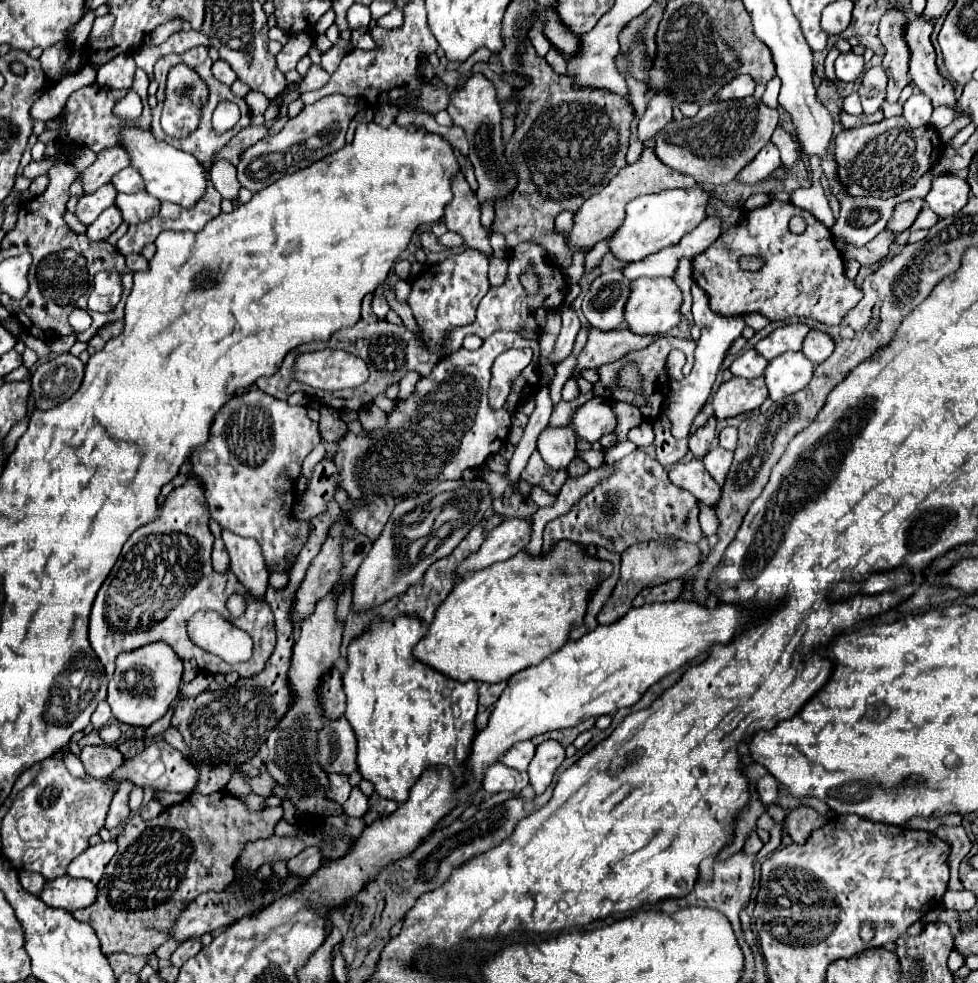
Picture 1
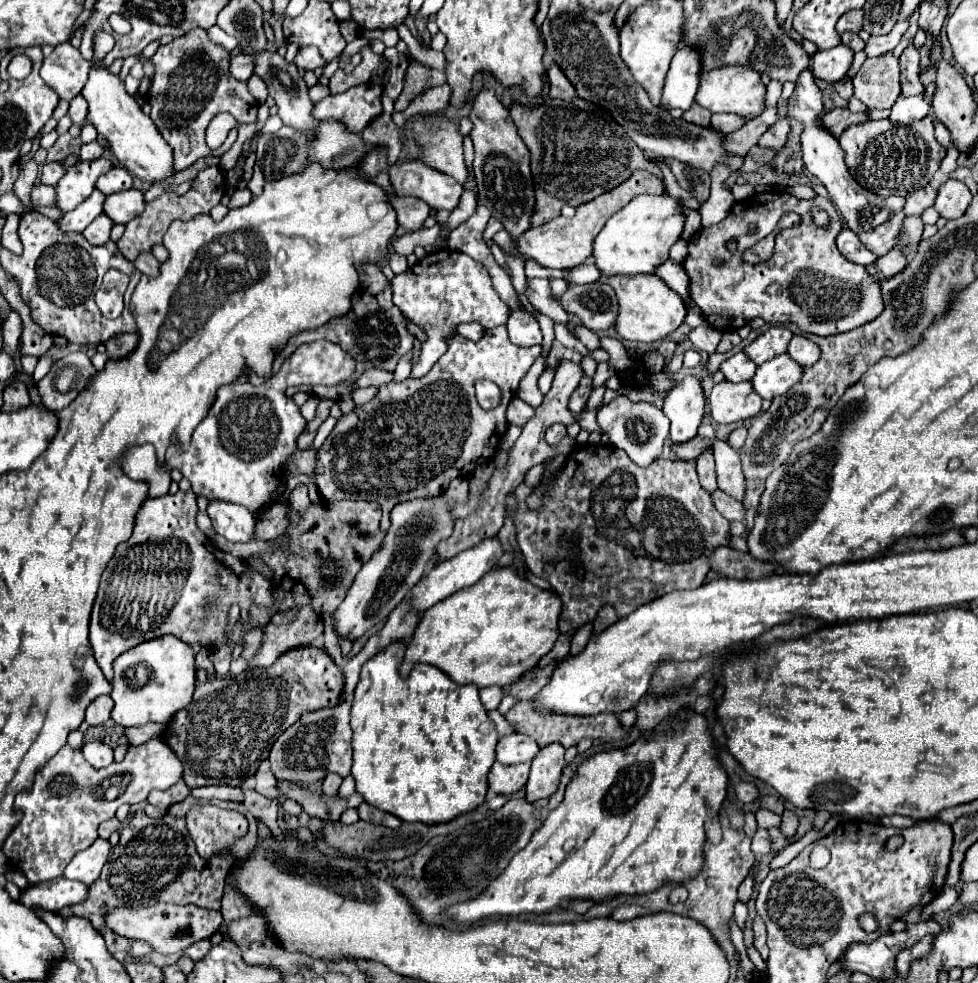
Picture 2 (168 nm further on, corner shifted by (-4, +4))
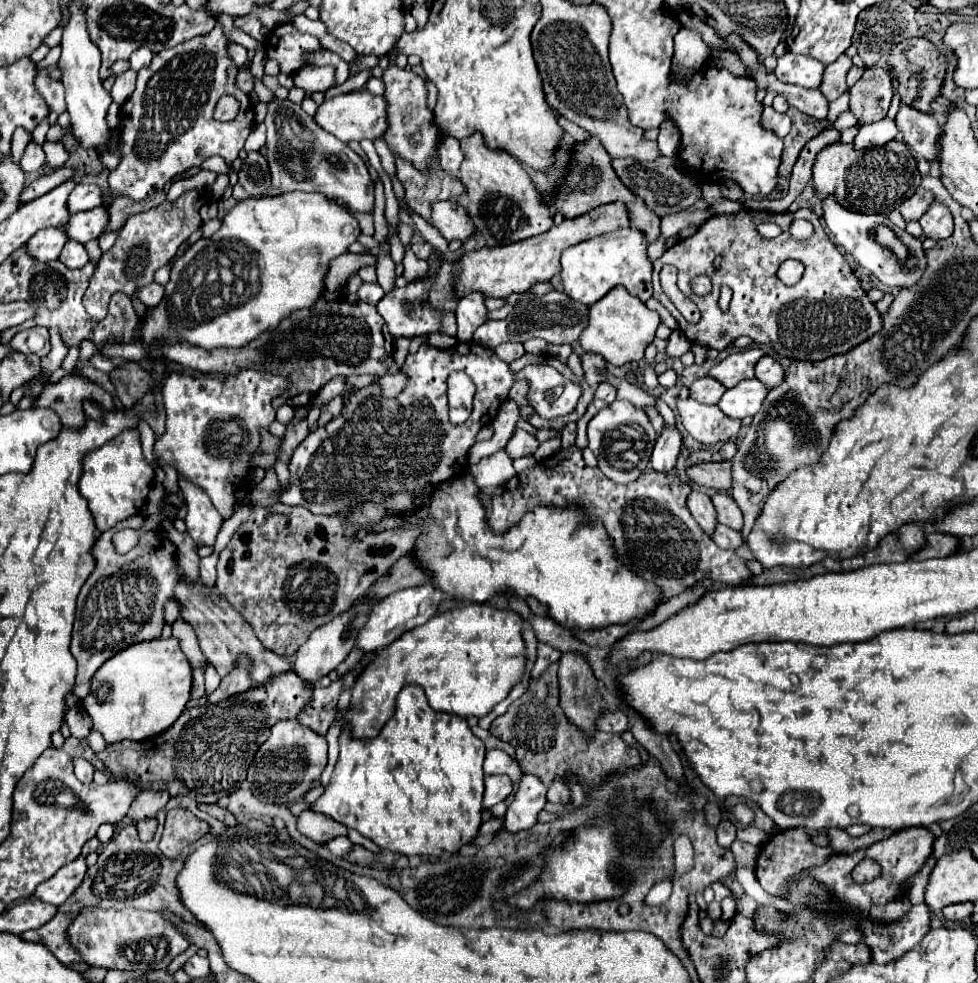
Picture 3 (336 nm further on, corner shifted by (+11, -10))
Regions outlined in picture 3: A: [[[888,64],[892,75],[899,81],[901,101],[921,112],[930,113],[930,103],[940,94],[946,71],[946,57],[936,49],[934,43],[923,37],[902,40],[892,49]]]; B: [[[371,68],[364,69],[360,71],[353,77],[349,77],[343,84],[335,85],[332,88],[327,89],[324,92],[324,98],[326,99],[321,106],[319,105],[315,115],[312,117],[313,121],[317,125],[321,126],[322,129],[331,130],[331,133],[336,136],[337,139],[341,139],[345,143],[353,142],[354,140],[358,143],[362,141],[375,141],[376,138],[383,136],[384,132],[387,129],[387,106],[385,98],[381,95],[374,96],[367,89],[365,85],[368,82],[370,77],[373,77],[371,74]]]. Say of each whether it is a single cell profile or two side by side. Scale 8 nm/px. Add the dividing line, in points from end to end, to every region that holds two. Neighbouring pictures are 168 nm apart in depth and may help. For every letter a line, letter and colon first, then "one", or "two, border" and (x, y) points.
A: one
B: two, border (364, 88), (343, 92), (326, 100)

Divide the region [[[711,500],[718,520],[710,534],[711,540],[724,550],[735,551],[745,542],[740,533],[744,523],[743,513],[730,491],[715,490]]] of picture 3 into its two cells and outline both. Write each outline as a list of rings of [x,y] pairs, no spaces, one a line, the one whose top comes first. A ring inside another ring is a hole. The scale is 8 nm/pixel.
[[[715,490],[711,500],[717,513],[718,523],[725,524],[733,530],[741,531],[744,523],[743,513],[731,496],[730,491]]]
[[[718,523],[710,534],[711,540],[724,550],[736,550],[744,544],[745,540],[741,537],[740,531],[733,530],[725,524]]]

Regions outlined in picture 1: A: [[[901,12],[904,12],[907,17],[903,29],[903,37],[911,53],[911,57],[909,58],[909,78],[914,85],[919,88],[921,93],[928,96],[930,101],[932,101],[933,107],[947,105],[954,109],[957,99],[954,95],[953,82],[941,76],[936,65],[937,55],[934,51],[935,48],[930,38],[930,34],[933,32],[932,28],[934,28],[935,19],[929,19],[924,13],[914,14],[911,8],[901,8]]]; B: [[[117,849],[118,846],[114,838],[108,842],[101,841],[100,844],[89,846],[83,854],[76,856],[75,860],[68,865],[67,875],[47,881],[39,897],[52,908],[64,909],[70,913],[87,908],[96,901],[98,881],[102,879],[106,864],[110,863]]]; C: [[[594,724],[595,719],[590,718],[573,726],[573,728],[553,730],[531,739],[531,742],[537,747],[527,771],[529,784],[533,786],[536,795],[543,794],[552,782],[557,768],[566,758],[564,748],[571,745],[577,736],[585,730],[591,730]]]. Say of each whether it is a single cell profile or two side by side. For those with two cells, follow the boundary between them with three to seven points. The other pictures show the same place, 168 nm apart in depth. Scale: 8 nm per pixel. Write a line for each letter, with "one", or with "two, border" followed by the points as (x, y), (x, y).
A: one
B: two, border (67, 875), (89, 879), (96, 885)
C: two, border (537, 746), (545, 739), (555, 739), (564, 747)

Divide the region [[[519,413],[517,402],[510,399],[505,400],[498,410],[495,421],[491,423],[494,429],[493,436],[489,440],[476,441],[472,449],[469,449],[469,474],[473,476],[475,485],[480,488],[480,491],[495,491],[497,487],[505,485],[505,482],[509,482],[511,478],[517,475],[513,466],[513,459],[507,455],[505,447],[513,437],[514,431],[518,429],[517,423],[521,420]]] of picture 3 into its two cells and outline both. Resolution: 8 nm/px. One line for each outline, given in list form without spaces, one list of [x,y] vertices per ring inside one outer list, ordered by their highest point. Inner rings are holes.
[[[505,400],[498,410],[497,417],[492,424],[494,429],[493,436],[489,440],[476,441],[476,444],[469,449],[469,464],[475,465],[481,458],[505,451],[505,447],[509,443],[509,440],[513,437],[514,431],[516,431],[517,423],[521,420],[521,414],[519,414],[519,406],[517,402],[513,400]]]
[[[500,450],[481,458],[475,465],[470,465],[469,474],[473,476],[475,485],[480,491],[495,491],[497,487],[505,485],[517,475],[513,466],[513,459],[507,451]]]

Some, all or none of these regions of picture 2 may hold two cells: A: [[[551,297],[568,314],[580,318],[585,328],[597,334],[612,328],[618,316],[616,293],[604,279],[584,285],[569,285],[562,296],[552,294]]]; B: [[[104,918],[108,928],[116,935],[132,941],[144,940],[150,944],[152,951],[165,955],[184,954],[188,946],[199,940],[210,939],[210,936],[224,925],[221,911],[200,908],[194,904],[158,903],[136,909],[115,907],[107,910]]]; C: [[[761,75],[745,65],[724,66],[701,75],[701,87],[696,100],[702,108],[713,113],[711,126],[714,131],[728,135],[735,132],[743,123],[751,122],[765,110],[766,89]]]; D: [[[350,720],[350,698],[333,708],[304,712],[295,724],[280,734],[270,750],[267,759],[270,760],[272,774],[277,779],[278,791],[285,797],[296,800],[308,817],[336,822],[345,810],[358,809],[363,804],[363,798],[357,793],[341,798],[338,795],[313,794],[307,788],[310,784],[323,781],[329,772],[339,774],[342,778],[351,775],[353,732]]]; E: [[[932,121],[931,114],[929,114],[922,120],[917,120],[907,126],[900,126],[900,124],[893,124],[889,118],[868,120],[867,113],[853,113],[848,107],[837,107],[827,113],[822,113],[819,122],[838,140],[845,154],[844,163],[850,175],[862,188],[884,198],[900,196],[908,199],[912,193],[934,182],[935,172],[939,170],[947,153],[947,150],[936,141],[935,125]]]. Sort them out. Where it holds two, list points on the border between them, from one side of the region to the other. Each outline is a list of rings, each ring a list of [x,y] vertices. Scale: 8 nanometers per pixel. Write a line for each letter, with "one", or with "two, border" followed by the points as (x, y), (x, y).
A: one
B: one
C: two, border (713, 113), (733, 113), (743, 122)
D: two, border (277, 781), (293, 782), (306, 787)
E: two, border (867, 120), (850, 125), (836, 138)

